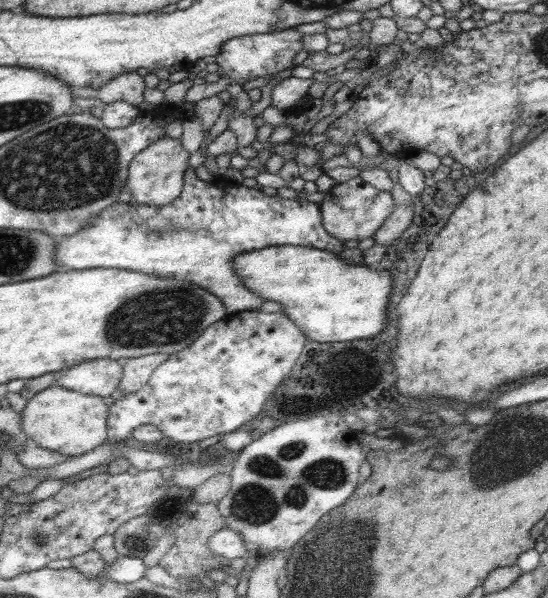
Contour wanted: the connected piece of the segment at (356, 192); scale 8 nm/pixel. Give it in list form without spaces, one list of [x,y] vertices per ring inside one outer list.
[[[359,175],[341,184],[335,184],[331,190],[324,193],[318,203],[323,229],[343,243],[347,240],[360,241],[372,237],[387,216],[391,215],[394,206],[389,193],[379,191],[365,183]]]

